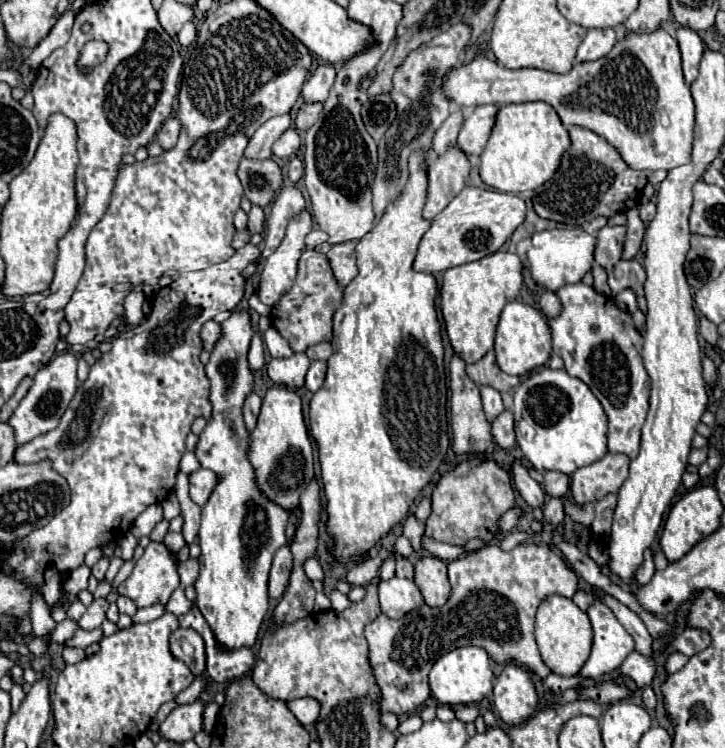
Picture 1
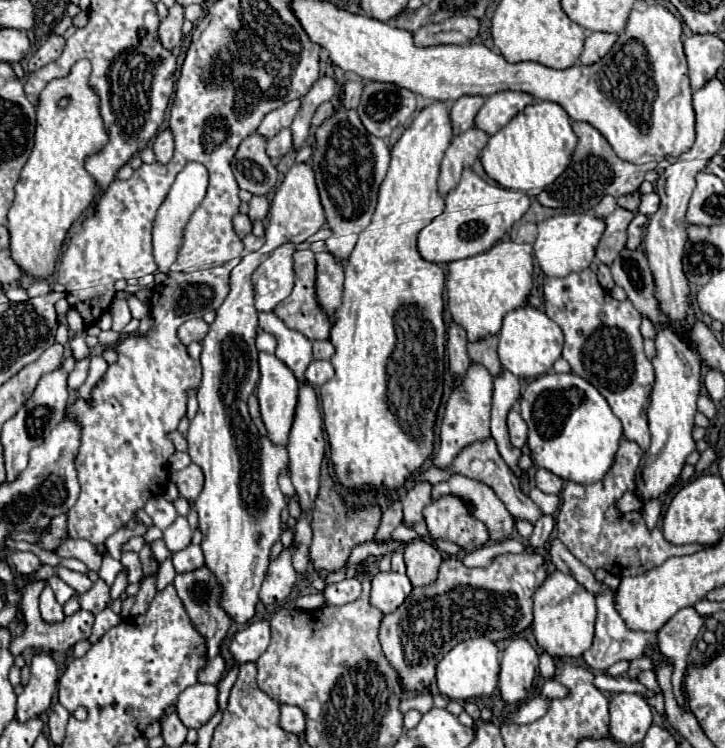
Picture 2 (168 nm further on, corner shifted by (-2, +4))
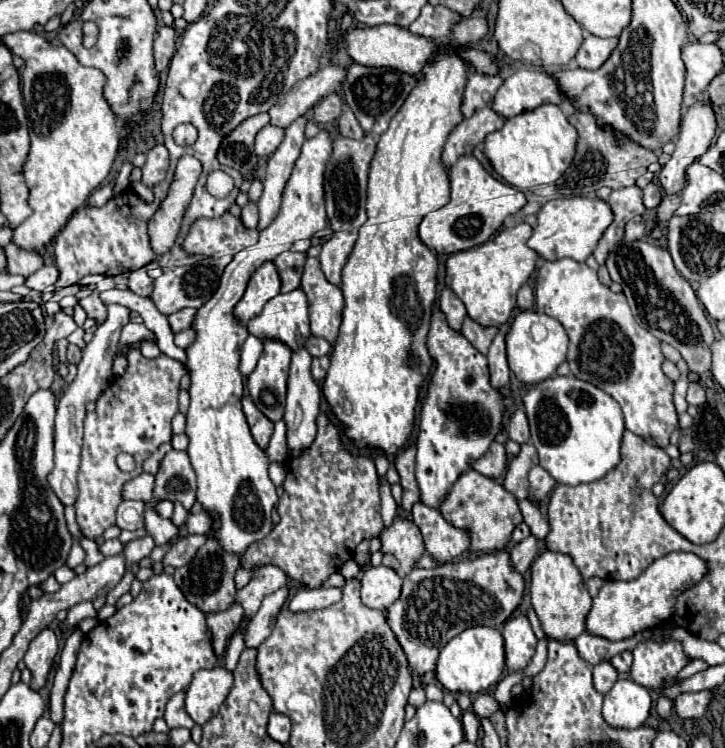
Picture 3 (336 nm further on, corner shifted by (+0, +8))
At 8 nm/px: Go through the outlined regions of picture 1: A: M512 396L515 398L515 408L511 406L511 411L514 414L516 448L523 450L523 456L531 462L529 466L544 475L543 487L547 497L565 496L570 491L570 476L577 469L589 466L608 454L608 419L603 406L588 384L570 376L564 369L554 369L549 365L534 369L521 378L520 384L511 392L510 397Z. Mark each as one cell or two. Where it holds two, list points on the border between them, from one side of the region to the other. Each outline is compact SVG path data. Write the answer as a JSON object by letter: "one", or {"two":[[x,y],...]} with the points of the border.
{"A":{"two":[[542,473],[545,470],[553,469],[562,471],[569,476]]}}

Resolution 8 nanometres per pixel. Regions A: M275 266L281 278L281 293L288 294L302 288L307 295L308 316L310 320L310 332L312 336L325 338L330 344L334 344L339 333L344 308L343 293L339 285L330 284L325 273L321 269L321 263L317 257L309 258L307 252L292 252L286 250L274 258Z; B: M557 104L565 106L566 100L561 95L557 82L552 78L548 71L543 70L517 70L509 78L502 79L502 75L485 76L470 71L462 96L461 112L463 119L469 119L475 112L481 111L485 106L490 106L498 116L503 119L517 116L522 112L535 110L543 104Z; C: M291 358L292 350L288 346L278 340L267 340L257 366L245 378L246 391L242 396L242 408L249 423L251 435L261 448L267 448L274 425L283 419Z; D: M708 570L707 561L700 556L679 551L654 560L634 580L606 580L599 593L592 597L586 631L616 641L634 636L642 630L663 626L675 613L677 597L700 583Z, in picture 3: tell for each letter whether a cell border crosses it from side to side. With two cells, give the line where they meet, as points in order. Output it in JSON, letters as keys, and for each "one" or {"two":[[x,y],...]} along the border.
{"A":{"two":[[308,257],[305,260],[302,271],[301,287]]},"B":{"two":[[503,79],[494,93],[490,105]]},"C":{"two":[[246,390],[254,405],[274,424]]},"D":"one"}

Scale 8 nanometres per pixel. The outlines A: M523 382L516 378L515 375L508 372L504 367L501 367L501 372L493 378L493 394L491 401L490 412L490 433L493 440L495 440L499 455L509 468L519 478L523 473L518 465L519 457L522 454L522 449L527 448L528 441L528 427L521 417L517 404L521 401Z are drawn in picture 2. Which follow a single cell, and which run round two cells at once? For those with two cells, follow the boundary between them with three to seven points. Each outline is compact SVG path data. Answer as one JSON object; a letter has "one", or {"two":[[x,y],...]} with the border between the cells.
{"A":{"two":[[516,407],[508,413],[506,425],[509,440],[521,449]]}}

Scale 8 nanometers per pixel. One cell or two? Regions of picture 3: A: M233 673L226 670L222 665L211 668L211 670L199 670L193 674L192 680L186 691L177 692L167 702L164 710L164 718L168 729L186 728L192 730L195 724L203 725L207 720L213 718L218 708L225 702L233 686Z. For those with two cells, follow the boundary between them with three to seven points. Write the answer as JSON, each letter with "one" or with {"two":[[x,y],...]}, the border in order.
{"A":{"two":[[185,691],[183,698],[184,710],[195,723]]}}

